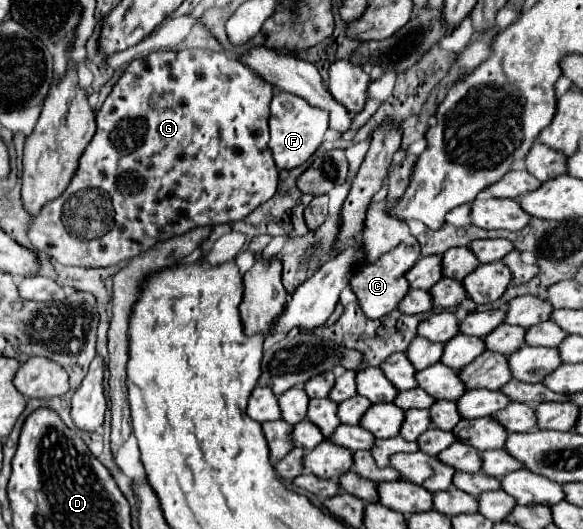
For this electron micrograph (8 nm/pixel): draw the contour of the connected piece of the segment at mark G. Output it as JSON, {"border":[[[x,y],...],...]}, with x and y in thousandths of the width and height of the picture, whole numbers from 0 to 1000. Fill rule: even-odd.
{"border":[[[286,95],[228,113],[166,212],[166,250],[118,355],[53,416],[50,454],[105,499],[180,507],[331,431],[417,416],[475,359],[479,325],[458,280],[465,166],[386,98]]]}

